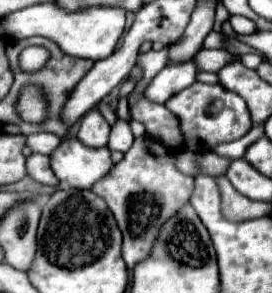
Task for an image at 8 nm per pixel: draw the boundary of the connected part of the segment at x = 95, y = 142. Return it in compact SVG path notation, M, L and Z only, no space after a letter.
M97 107L91 109L91 111L87 111L87 115L83 115L77 137L85 145L89 145L89 147L105 147L107 145L109 123L105 121L105 117L99 113Z

